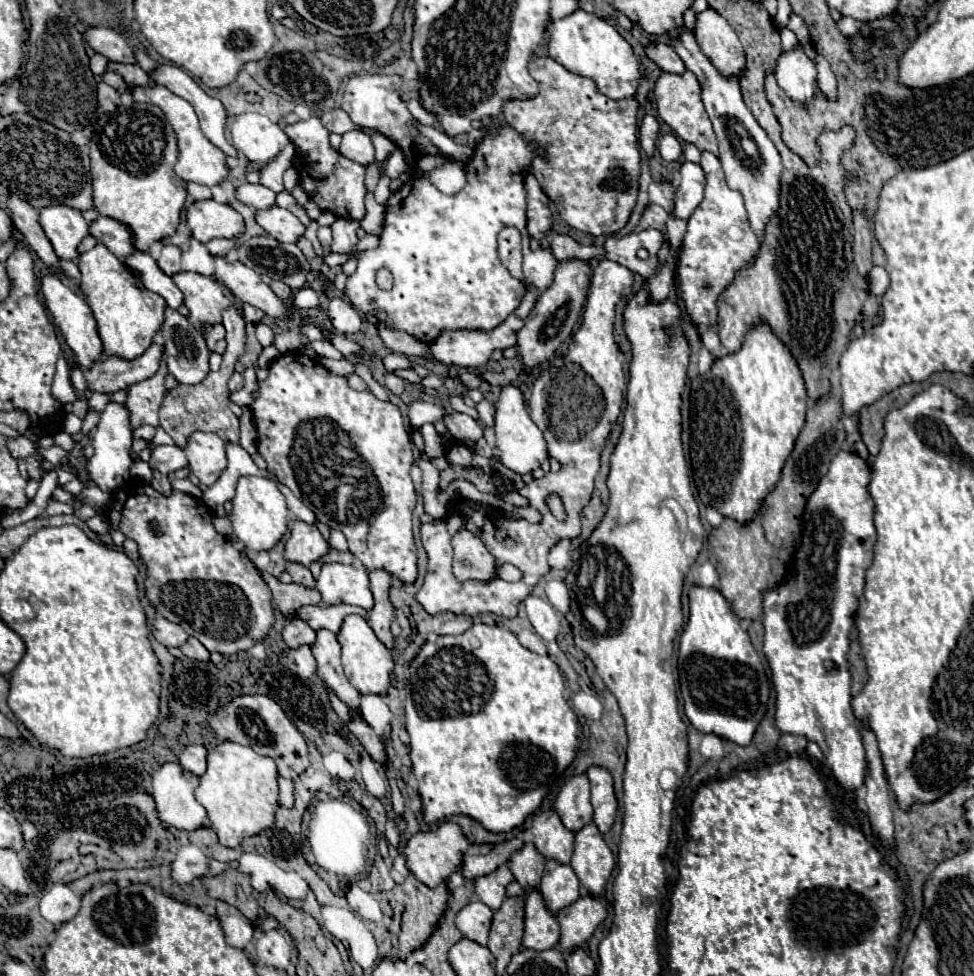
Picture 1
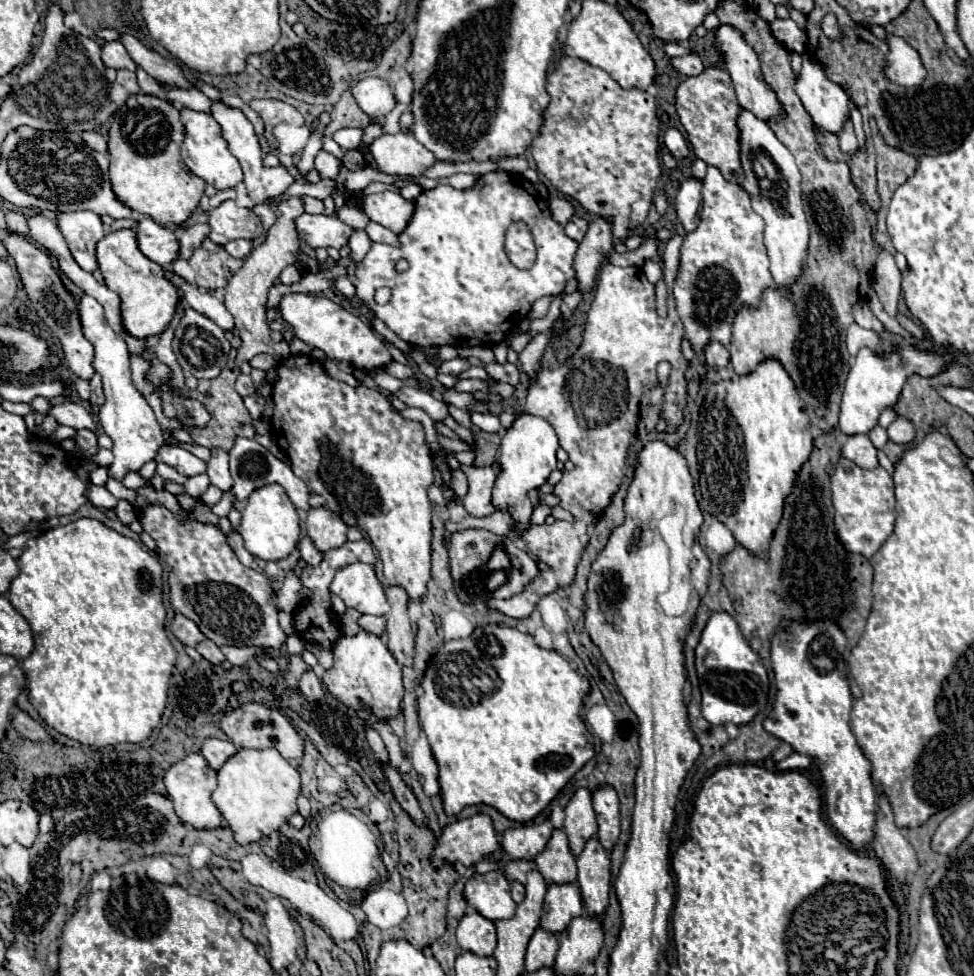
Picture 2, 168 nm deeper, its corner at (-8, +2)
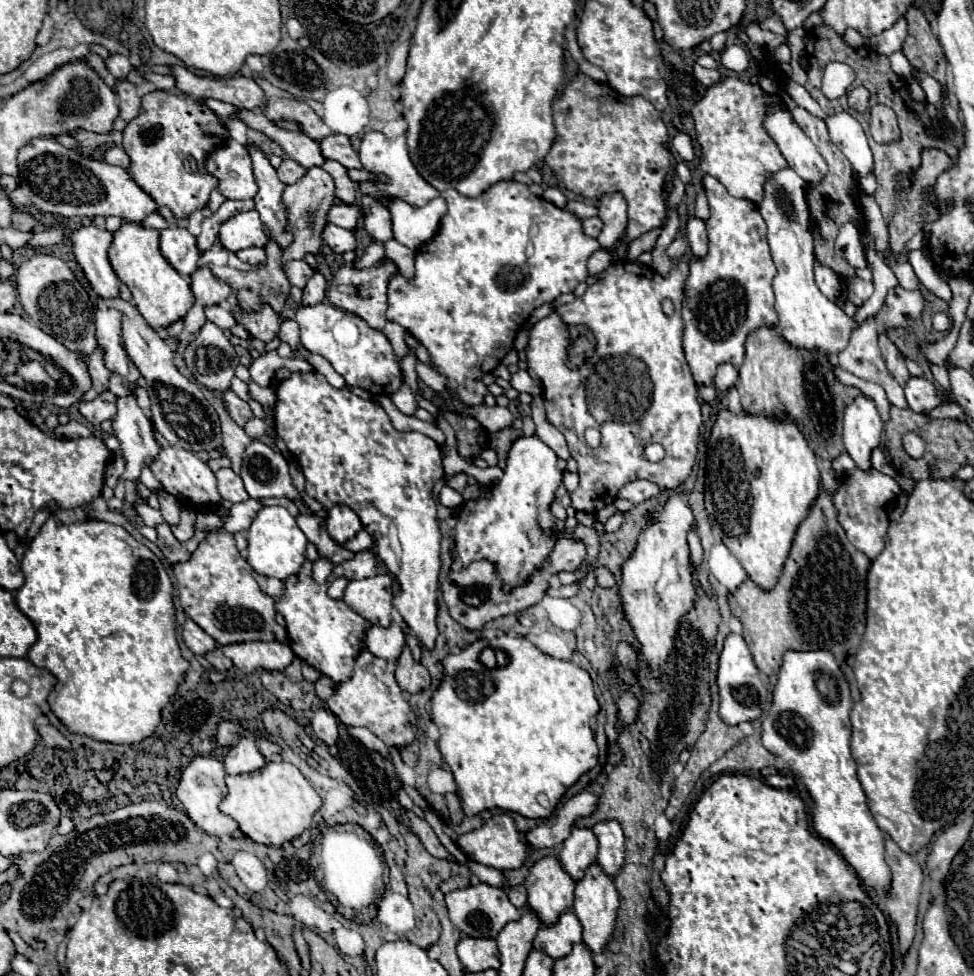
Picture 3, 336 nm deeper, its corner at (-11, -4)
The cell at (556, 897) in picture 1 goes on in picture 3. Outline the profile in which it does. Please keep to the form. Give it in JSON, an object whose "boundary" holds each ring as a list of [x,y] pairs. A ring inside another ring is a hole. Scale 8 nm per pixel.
{"boundary":[[[566,910],[566,912],[562,912],[562,914],[558,916],[558,920],[556,920],[554,924],[542,926],[542,928],[538,930],[538,934],[536,934],[536,938],[534,938],[534,948],[546,952],[550,958],[556,960],[556,958],[566,956],[566,954],[572,950],[572,944],[576,944],[576,942],[580,942],[580,940],[582,940],[582,924],[580,924],[578,916],[574,914],[574,910]]]}

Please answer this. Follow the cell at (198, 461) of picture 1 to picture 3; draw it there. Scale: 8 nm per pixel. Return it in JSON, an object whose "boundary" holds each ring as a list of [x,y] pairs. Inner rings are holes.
{"boundary":[[[220,468],[216,472],[216,478],[218,478],[218,492],[220,492],[222,500],[232,502],[232,504],[248,500],[244,484],[242,484],[240,476],[232,468]]]}

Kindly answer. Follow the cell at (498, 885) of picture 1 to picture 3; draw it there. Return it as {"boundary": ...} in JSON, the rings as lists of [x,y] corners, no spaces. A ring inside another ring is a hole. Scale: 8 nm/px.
{"boundary":[[[480,882],[478,886],[468,886],[462,890],[454,890],[446,896],[446,906],[450,912],[450,920],[460,928],[462,934],[472,938],[496,938],[498,932],[512,920],[518,920],[522,914],[514,908],[502,888],[494,888],[490,884]]]}

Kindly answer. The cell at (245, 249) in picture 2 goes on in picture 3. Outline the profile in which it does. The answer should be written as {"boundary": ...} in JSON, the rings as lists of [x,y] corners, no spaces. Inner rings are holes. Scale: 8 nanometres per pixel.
{"boundary":[[[246,248],[246,250],[238,250],[236,256],[242,260],[242,262],[248,262],[248,264],[262,264],[264,262],[264,248]]]}

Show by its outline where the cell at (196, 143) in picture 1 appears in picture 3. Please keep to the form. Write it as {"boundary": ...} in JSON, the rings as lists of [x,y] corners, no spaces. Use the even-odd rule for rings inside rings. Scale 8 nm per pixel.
{"boundary":[[[232,138],[206,156],[206,170],[218,180],[218,190],[224,198],[246,200],[258,192],[248,150]]]}

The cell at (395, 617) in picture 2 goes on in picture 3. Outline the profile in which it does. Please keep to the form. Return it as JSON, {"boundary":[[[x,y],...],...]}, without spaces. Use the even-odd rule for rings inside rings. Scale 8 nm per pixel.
{"boundary":[[[404,646],[398,662],[396,662],[396,680],[400,684],[400,688],[404,688],[406,692],[420,692],[422,688],[426,688],[430,684],[430,674],[428,670],[414,660],[412,652],[408,646]]]}

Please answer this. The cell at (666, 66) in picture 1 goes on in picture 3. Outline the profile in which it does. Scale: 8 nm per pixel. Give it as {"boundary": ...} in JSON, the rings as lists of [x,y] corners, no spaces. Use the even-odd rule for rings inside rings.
{"boundary":[[[698,64],[692,66],[692,72],[694,72],[694,78],[702,84],[702,86],[712,86],[714,82],[720,80],[720,72],[718,70],[708,70],[708,68],[702,68]]]}

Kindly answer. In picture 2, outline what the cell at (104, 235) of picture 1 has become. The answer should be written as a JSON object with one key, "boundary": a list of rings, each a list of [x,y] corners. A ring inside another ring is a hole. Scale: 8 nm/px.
{"boundary":[[[143,218],[135,228],[141,252],[161,266],[169,266],[179,258],[179,240],[175,232],[151,218]]]}

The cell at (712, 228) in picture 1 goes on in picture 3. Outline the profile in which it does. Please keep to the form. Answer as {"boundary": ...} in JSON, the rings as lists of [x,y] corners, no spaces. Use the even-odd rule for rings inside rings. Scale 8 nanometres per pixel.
{"boundary":[[[704,176],[704,188],[710,206],[710,218],[706,220],[708,252],[702,258],[692,256],[690,260],[682,320],[684,352],[694,380],[698,384],[712,384],[718,364],[742,364],[744,340],[752,330],[778,324],[772,292],[776,266],[768,250],[766,224],[758,212],[758,206],[750,200],[730,196],[714,176]]]}

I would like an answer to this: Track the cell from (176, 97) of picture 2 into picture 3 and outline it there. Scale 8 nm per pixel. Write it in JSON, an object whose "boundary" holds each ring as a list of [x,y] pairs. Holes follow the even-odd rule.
{"boundary":[[[238,110],[236,118],[242,120],[248,128],[264,132],[270,140],[274,140],[276,144],[282,146],[282,150],[286,152],[288,158],[296,160],[306,170],[324,164],[324,156],[318,148],[318,142],[310,140],[308,136],[304,136],[300,132],[290,132],[290,130],[278,126],[276,122],[268,120],[264,114],[254,114],[250,110]]]}

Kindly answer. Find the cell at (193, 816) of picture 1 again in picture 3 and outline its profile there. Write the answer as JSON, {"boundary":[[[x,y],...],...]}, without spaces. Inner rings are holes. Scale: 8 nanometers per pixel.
{"boundary":[[[196,756],[182,770],[182,776],[180,776],[180,782],[178,782],[178,788],[176,788],[176,796],[182,802],[190,820],[194,820],[194,824],[210,836],[224,836],[224,834],[232,836],[238,830],[238,824],[230,816],[226,816],[218,810],[218,804],[226,796],[224,776],[226,776],[226,772],[224,772],[224,766],[222,766],[220,760],[216,760],[212,756],[208,756],[208,758],[206,756]]]}

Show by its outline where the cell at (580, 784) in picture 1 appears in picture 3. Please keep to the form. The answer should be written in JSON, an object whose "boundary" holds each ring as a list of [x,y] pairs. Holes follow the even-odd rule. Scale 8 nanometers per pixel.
{"boundary":[[[574,828],[572,834],[564,840],[558,858],[562,862],[562,868],[574,880],[580,880],[584,876],[584,870],[592,862],[596,862],[596,854],[598,854],[598,840],[592,828]]]}

